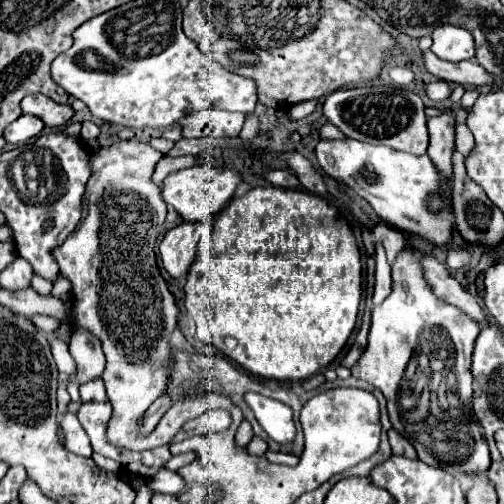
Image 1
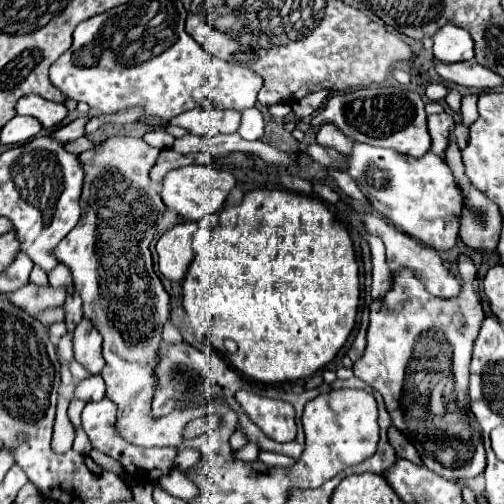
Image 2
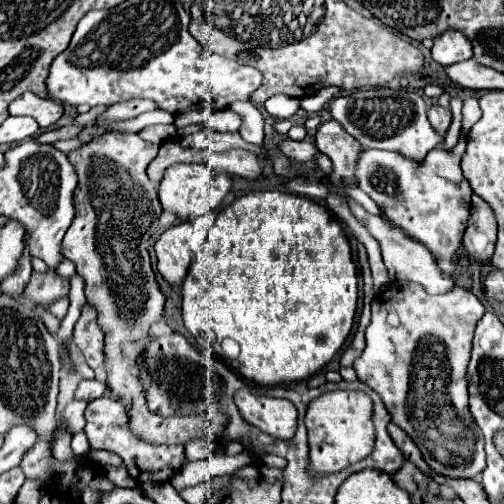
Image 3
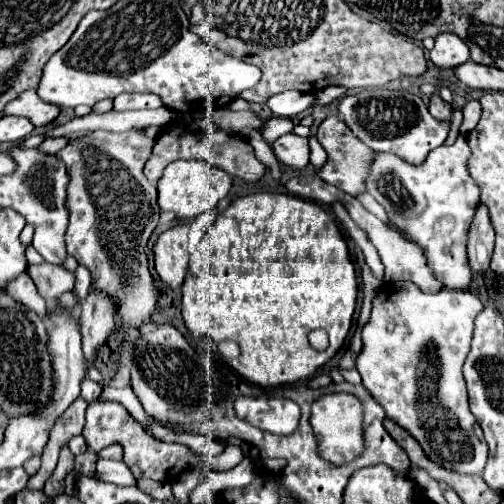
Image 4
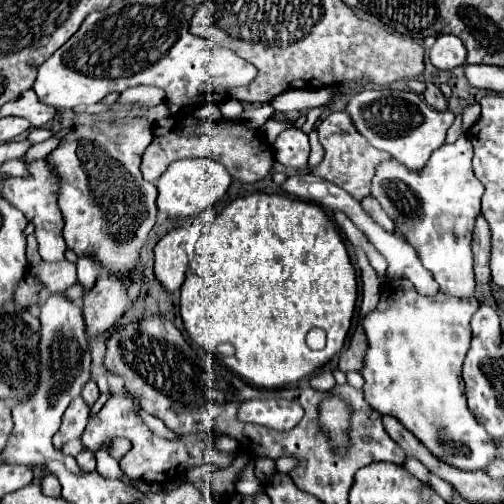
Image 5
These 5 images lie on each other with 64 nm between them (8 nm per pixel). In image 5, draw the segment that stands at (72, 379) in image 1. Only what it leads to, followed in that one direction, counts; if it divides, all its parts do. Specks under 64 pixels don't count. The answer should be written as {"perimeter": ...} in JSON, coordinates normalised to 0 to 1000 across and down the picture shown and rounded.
{"perimeter":[[[198,548],[179,579],[167,583],[167,643],[175,675],[214,659],[254,611],[254,567],[230,548]]]}

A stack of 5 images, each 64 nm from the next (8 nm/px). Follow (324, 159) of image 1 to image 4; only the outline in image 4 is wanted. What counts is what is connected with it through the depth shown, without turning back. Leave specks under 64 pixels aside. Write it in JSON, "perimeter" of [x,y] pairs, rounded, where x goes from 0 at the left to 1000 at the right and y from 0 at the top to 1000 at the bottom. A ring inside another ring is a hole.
{"perimeter":[[[563,266],[556,270],[544,286],[540,298],[548,306],[548,313],[579,333],[603,333],[611,325],[611,310],[615,310],[615,294],[611,294],[611,274],[595,274],[587,266]],[[909,270],[897,290],[861,294],[829,329],[794,317],[786,306],[742,302],[734,349],[726,353],[726,381],[762,409],[770,437],[833,484],[845,512],[853,512],[861,544],[881,556],[881,567],[909,575],[925,575],[937,552],[925,472],[952,397],[952,373],[937,365],[929,345],[929,310],[933,294],[921,270]]]}

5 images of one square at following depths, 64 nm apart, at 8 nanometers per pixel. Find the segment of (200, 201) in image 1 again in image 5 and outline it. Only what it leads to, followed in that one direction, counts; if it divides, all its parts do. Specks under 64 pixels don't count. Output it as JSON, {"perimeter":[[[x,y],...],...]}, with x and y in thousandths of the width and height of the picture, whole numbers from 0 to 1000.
{"perimeter":[[[381,313],[381,317],[353,317],[333,329],[333,337],[310,361],[313,373],[313,417],[333,421],[337,429],[389,429],[440,397],[456,369],[460,353],[437,321],[417,313]]]}

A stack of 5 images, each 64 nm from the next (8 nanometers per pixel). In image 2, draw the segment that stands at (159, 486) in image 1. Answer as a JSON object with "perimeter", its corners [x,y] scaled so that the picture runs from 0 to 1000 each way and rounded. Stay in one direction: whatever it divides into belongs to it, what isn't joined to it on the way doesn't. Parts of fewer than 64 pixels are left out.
{"perimeter":[[[343,931],[333,944],[321,944],[313,952],[313,964],[329,968],[329,976],[337,976],[343,984],[353,988],[365,988],[365,992],[377,992],[385,988],[393,976],[389,976],[389,960],[373,952],[373,944],[365,944],[353,931]]]}

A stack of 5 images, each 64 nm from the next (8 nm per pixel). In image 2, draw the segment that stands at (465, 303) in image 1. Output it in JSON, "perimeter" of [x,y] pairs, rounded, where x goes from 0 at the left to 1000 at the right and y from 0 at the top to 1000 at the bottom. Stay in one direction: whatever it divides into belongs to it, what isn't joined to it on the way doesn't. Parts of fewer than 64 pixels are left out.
{"perimeter":[[[722,425],[722,440],[726,440],[726,448],[730,448],[730,456],[734,456],[738,468],[758,472],[758,480],[762,480],[762,488],[766,488],[766,516],[770,516],[770,528],[774,528],[778,536],[786,536],[786,532],[794,532],[794,528],[817,532],[817,536],[825,540],[825,548],[841,560],[845,575],[849,575],[853,583],[869,587],[869,591],[905,591],[905,587],[913,583],[913,560],[893,544],[889,532],[881,532],[881,524],[877,524],[877,516],[873,516],[873,508],[869,508],[865,496],[833,488],[821,472],[813,472],[810,464],[786,456],[786,452],[782,452],[770,437],[762,437],[758,429]]]}

